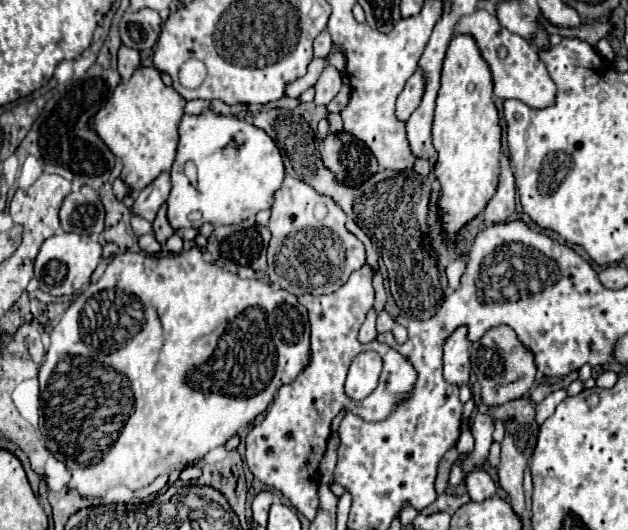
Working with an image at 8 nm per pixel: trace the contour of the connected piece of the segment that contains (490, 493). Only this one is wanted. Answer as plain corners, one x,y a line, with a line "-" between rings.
475,470
471,476
467,476
467,492
473,502
483,502
487,498
493,498
497,494
497,488
485,470

